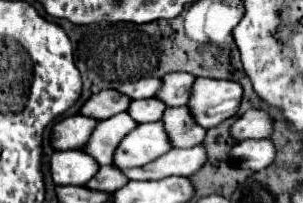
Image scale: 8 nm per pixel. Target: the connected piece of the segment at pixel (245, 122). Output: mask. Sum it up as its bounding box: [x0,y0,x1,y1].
[232,109,274,141]

